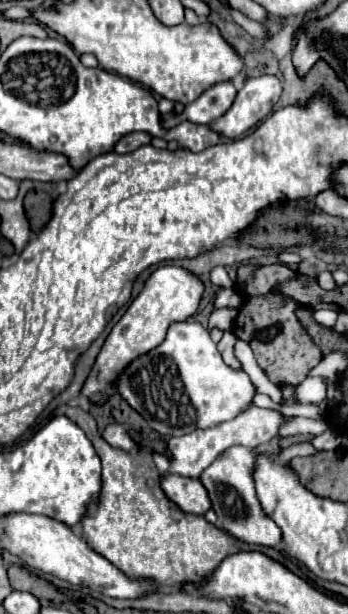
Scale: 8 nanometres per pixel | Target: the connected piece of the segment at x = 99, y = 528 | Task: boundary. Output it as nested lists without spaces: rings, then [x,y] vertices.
[[[59,405],[55,415],[67,415],[73,419],[87,433],[97,455],[101,457],[101,493],[97,501],[87,505],[87,513],[79,525],[91,549],[107,557],[115,567],[123,569],[127,577],[147,577],[155,579],[163,587],[167,585],[177,589],[187,581],[205,581],[227,555],[241,549],[239,539],[207,523],[201,515],[183,513],[165,497],[159,487],[159,471],[153,463],[151,451],[143,449],[137,453],[127,453],[111,447],[99,435],[95,419],[79,407]]]

